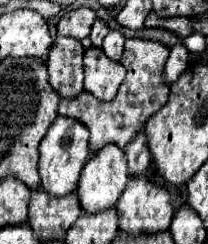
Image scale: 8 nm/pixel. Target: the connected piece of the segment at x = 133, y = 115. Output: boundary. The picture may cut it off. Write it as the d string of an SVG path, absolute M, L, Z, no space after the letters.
M143 38L125 40L125 52L119 64L125 66L127 76L121 82L115 100L103 102L103 100L97 100L91 92L83 90L81 96L75 96L75 100L61 98L59 114L71 116L89 128L91 132L89 148L93 152L109 142L115 142L117 146L125 148L125 144L145 126L147 118L155 114L169 98L169 84L165 84L165 78L163 78L167 58L169 58L169 48L157 40L143 40Z

